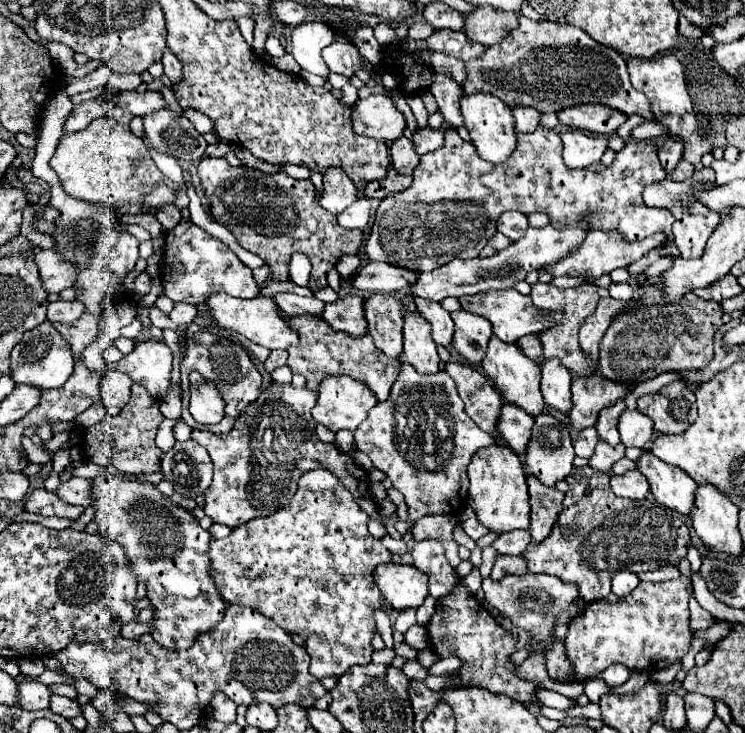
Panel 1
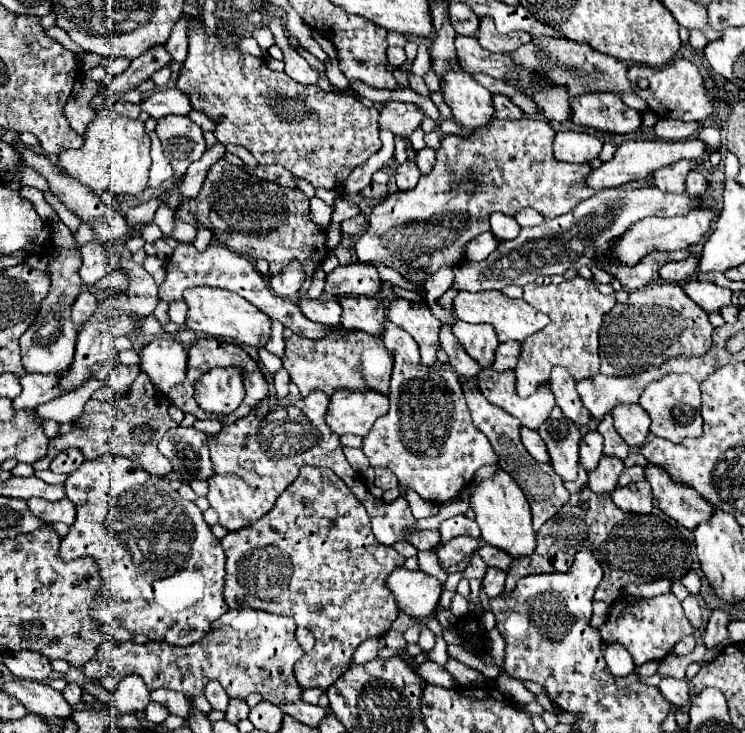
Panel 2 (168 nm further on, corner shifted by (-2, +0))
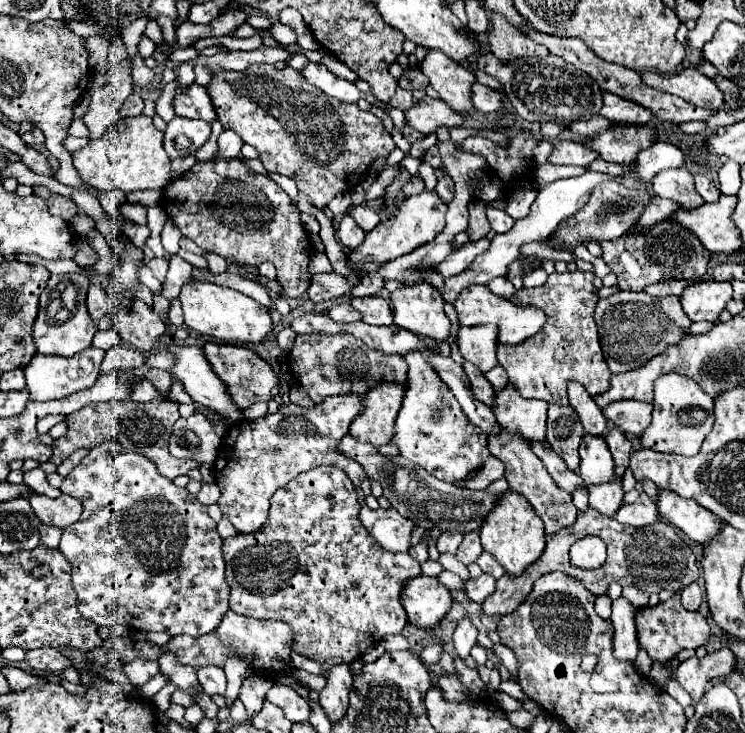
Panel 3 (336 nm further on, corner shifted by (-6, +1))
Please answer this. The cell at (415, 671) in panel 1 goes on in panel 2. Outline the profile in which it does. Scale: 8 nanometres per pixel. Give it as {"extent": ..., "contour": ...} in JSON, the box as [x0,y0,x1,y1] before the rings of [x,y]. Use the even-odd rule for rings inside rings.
{"extent":[416,661,456,687],"contour":[[[426,661],[426,663],[422,663],[420,667],[418,667],[418,671],[416,671],[422,679],[426,679],[428,683],[432,683],[432,685],[442,685],[442,687],[456,687],[456,681],[454,681],[454,677],[444,669],[444,667],[438,667],[436,663],[432,663],[432,661]]]}

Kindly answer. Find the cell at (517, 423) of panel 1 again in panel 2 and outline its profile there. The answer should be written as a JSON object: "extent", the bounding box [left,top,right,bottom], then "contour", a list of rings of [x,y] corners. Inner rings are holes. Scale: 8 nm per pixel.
{"extent":[520,427,550,463],"contour":[[[522,427],[522,435],[520,435],[520,437],[522,437],[522,443],[524,443],[526,451],[528,451],[534,459],[538,459],[540,463],[550,463],[550,457],[548,457],[548,453],[546,453],[546,445],[544,445],[542,437],[540,437],[536,431]]]}

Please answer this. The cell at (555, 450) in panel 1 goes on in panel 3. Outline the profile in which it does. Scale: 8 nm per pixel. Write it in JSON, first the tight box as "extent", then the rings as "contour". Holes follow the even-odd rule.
{"extent":[546,406,584,470],"contour":[[[550,406],[548,408],[548,434],[546,440],[562,456],[570,470],[580,464],[578,446],[582,442],[584,428],[572,406]]]}

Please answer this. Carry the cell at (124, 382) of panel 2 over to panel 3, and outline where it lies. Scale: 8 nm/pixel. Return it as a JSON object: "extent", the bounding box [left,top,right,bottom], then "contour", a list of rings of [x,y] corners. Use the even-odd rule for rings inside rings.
{"extent":[100,344,144,374],"contour":[[[118,344],[118,348],[112,348],[106,352],[106,358],[102,362],[100,374],[108,372],[126,372],[132,368],[140,368],[144,364],[144,354],[136,348],[130,348],[126,344]]]}

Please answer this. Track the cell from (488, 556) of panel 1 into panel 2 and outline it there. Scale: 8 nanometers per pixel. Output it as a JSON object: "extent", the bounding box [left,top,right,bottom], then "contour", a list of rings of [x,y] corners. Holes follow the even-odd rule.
{"extent":[464,553,486,579],"contour":[[[474,553],[472,557],[470,557],[470,563],[468,563],[468,567],[464,569],[464,577],[466,579],[474,579],[474,577],[478,577],[478,579],[482,579],[484,575],[486,575],[486,565],[484,565],[484,561],[482,561],[482,557],[478,557],[478,553]]]}

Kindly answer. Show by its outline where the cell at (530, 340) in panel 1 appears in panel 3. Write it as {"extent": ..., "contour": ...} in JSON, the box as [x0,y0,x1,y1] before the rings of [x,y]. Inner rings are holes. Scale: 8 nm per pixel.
{"extent":[486,364,508,392],"contour":[[[500,364],[496,368],[492,368],[490,372],[486,372],[486,378],[494,386],[494,392],[500,392],[508,384],[508,376],[506,376],[506,372],[504,372],[504,368]]]}

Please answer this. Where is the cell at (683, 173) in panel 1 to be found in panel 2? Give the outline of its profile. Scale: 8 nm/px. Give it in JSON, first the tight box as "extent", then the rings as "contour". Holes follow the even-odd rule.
{"extent":[686,171,708,197],"contour":[[[690,171],[686,179],[686,191],[692,197],[702,197],[706,189],[708,189],[708,179],[700,171]]]}

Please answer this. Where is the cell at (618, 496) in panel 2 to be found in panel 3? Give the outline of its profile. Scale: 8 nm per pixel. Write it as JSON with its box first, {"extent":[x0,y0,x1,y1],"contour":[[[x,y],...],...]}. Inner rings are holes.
{"extent":[614,492,658,528],"contour":[[[642,492],[636,502],[622,504],[620,510],[614,514],[614,518],[618,522],[622,522],[622,524],[628,524],[628,526],[634,526],[634,528],[642,528],[642,526],[652,524],[658,518],[658,508],[652,502],[652,498],[646,492]]]}

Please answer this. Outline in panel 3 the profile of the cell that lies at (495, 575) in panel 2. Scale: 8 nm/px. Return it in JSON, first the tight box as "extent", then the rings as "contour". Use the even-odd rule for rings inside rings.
{"extent":[466,574,496,604],"contour":[[[482,574],[478,580],[466,580],[466,594],[470,600],[482,604],[496,590],[496,578]]]}

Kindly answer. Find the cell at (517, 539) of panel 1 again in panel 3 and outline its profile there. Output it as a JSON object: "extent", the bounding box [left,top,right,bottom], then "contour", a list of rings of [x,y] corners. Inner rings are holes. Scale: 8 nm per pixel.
{"extent":[476,552,506,578],"contour":[[[482,552],[476,562],[478,562],[478,566],[480,566],[484,572],[492,574],[494,578],[502,578],[504,572],[506,572],[506,570],[502,568],[502,564],[498,564],[498,560],[496,560],[490,552]]]}

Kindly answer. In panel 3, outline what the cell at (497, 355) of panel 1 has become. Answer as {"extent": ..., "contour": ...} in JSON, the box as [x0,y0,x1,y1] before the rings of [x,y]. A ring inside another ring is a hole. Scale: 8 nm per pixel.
{"extent":[492,384,548,442],"contour":[[[512,384],[494,394],[492,412],[502,428],[520,432],[530,442],[546,436],[548,404],[536,398],[522,398]]]}

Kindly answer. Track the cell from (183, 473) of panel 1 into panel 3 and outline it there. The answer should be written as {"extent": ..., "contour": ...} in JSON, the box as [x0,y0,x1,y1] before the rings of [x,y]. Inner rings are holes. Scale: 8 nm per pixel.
{"extent":[170,414,220,464],"contour":[[[204,414],[180,418],[172,426],[170,454],[176,458],[190,458],[198,464],[212,464],[216,460],[220,438]]]}

